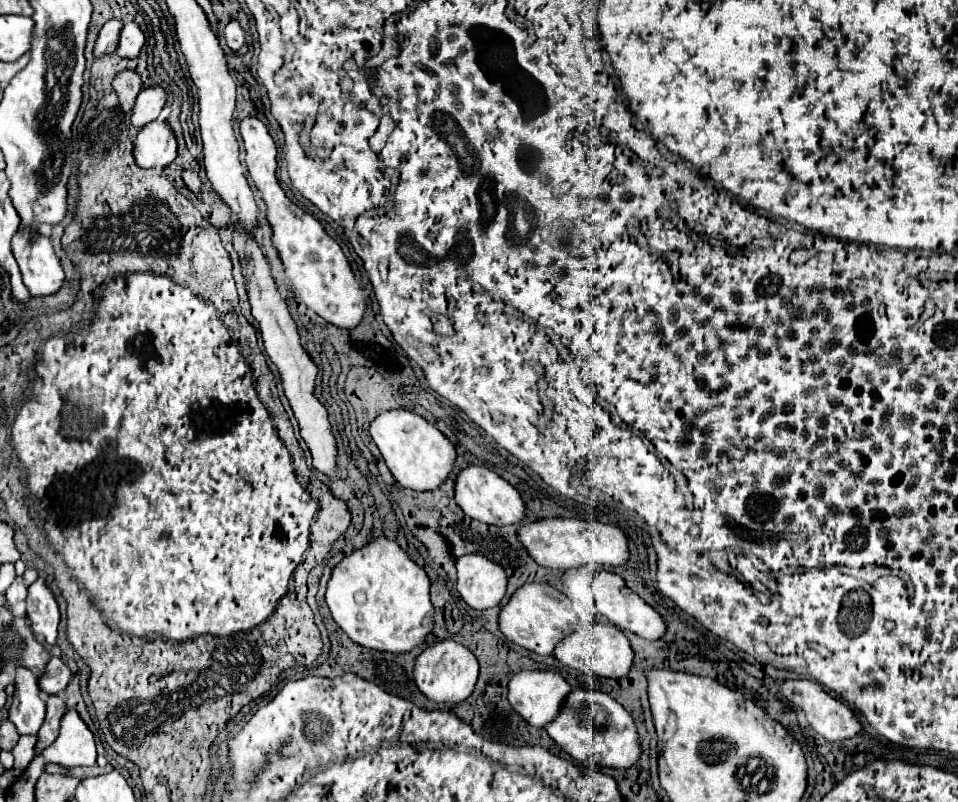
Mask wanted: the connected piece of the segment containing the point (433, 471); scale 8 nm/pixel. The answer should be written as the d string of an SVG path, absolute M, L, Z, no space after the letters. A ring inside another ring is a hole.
M394 409L394 411L380 413L372 421L370 435L378 445L390 473L406 489L434 491L448 479L450 471L454 469L456 447L432 423L428 423L424 417L412 411Z

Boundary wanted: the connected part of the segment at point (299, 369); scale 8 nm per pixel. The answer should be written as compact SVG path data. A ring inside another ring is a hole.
M238 229L234 231L234 247L240 255L240 263L244 269L244 279L246 279L246 291L250 297L250 305L252 305L252 315L260 325L260 333L264 339L264 347L268 357L272 359L272 363L278 367L280 379L282 379L282 387L284 393L292 405L294 417L300 425L300 435L306 441L310 453L312 453L312 465L316 471L328 475L328 477L336 477L336 459L338 459L338 447L336 447L336 439L330 427L330 419L328 419L328 409L326 405L314 395L316 389L316 375L318 375L318 367L312 361L312 357L308 355L308 351L302 347L300 343L300 335L298 335L298 327L296 321L292 319L286 301L282 299L282 295L276 289L276 283L270 275L270 265L262 253L262 249L258 247L258 243L254 239L248 239L246 235L238 233Z

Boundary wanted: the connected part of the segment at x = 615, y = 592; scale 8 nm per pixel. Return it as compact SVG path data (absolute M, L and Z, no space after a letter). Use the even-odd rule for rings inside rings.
M596 571L592 575L592 593L596 599L596 609L612 625L626 629L630 633L636 633L638 637L642 637L646 641L656 641L666 633L666 623L664 623L662 615L656 609L652 609L648 603L644 603L636 593L632 593L620 575L610 573L610 571Z

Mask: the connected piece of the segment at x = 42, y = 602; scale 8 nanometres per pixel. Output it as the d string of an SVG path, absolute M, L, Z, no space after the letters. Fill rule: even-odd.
M38 577L30 585L26 603L28 603L26 615L28 615L30 623L32 623L32 631L36 635L40 635L46 643L54 645L56 643L56 635L58 635L60 611L58 611L58 603L54 599L54 593L46 585L44 577Z

